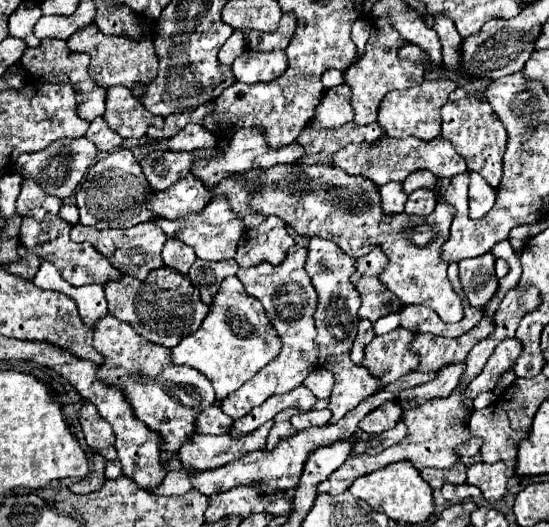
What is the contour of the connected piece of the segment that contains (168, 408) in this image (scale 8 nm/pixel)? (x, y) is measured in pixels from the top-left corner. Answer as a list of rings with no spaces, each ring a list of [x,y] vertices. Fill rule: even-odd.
[[[106,315],[96,325],[92,345],[102,357],[106,357],[98,367],[98,379],[104,385],[122,389],[136,419],[160,435],[160,461],[168,463],[178,453],[180,443],[184,443],[188,435],[194,435],[196,415],[216,403],[216,397],[212,395],[212,383],[192,367],[174,365],[170,361],[170,349],[146,341],[134,331],[132,325],[118,321],[112,315]],[[180,385],[194,389],[180,389]]]

